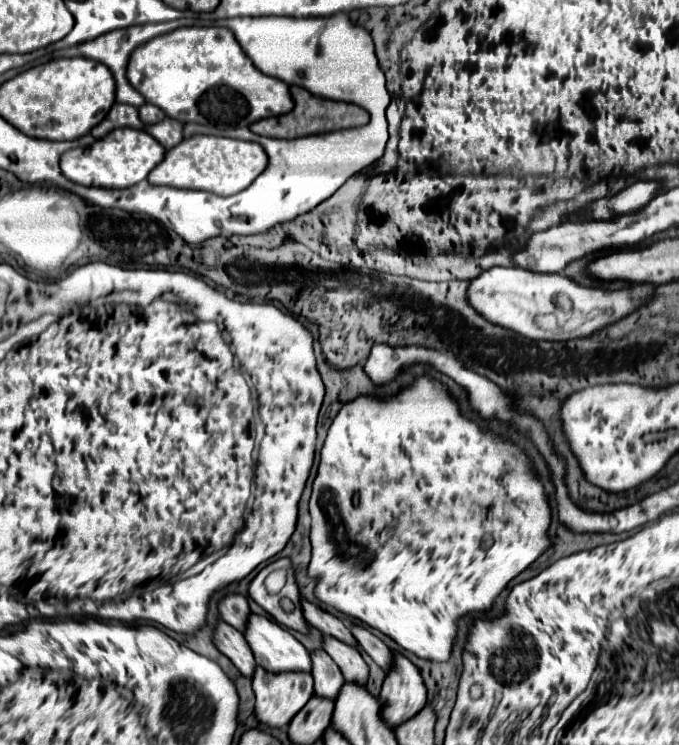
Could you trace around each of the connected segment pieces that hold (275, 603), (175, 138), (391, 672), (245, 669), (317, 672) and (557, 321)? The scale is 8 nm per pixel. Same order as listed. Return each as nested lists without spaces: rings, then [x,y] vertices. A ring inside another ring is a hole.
[[[284,557],[284,559],[276,559],[272,563],[268,563],[250,583],[250,597],[268,613],[272,615],[280,625],[288,627],[288,629],[296,629],[296,631],[306,631],[308,623],[304,621],[302,617],[302,611],[300,611],[300,591],[298,591],[298,585],[296,585],[296,579],[294,579],[294,569],[290,565],[290,561]],[[280,567],[290,567],[288,569],[288,579],[286,579],[286,585],[282,587],[280,593],[276,595],[270,595],[264,587],[264,579],[280,569]]]
[[[166,117],[160,123],[148,125],[146,131],[164,147],[164,149],[172,149],[174,145],[178,145],[184,137],[182,137],[182,123],[176,119]]]
[[[392,651],[394,659],[386,671],[386,679],[380,691],[382,717],[388,725],[398,727],[404,719],[414,717],[426,705],[426,687],[420,671],[398,651]]]
[[[222,621],[216,623],[214,627],[214,635],[212,635],[212,643],[214,647],[226,655],[242,675],[246,677],[252,677],[254,673],[254,667],[256,667],[256,661],[254,661],[254,655],[250,653],[242,633]]]
[[[324,649],[310,651],[310,659],[312,659],[310,673],[314,677],[314,693],[334,701],[334,697],[338,697],[338,689],[344,685],[344,677],[338,665],[334,665],[330,657],[326,657]]]
[[[492,267],[470,281],[466,297],[470,307],[494,325],[522,333],[530,339],[566,341],[588,337],[604,325],[622,319],[630,309],[638,309],[650,293],[654,293],[654,285],[630,285],[630,289],[606,291],[602,287],[582,287],[560,273],[548,275],[526,273],[524,269],[514,267]]]

